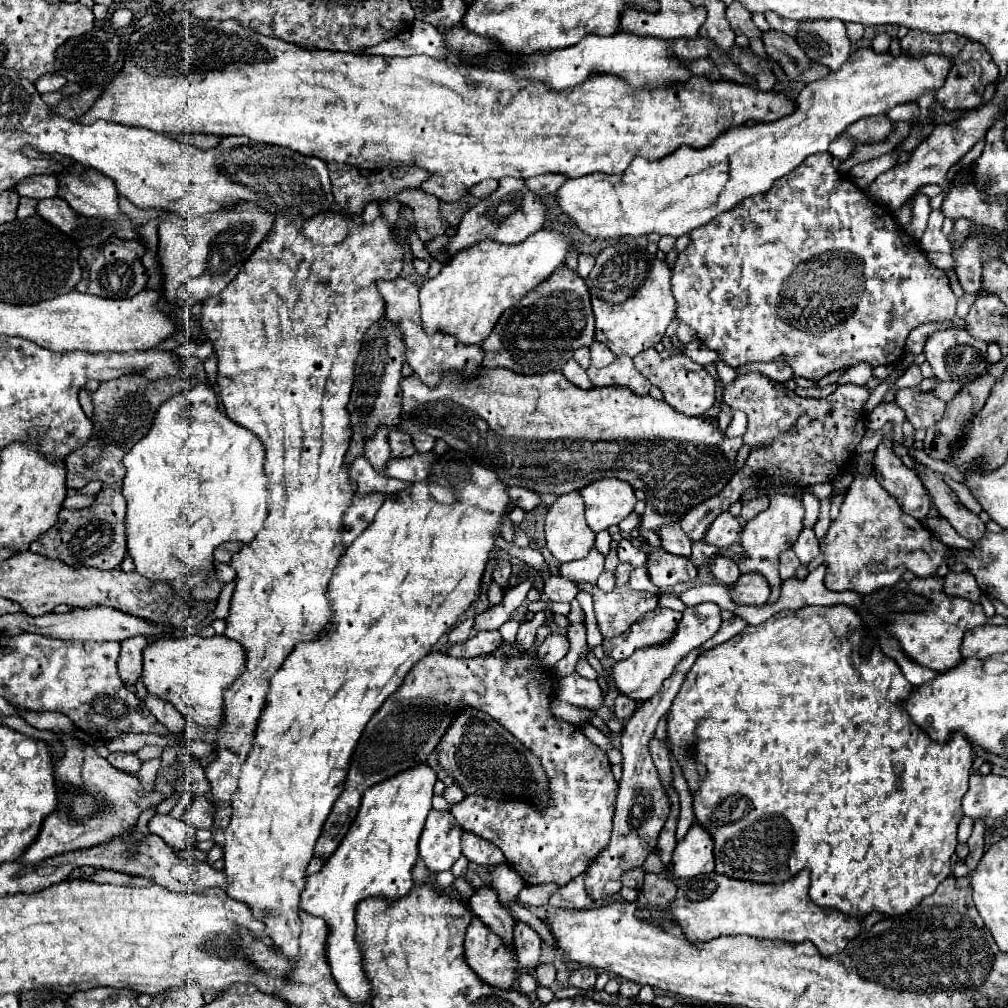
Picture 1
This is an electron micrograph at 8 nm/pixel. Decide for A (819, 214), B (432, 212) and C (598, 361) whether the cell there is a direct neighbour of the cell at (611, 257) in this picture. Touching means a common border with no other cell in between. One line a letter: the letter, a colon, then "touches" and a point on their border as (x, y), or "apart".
A: touches (672, 292)
B: apart
C: touches (607, 347)

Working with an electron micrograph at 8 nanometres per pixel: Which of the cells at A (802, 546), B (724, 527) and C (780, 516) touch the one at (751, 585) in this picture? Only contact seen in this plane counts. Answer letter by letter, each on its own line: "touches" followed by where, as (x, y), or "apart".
A: apart
B: apart
C: touches (761, 575)

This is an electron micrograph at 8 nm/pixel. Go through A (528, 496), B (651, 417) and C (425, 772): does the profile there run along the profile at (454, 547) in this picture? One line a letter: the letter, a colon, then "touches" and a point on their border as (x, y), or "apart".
A: touches (508, 495)
B: touches (491, 470)
C: touches (300, 893)

